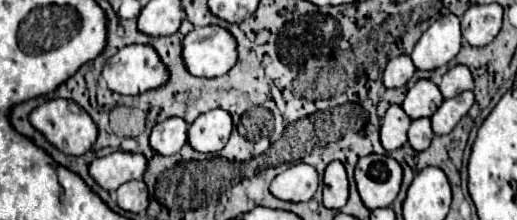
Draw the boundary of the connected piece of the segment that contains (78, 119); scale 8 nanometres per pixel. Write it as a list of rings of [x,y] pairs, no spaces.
[[[47,100],[29,114],[29,122],[63,154],[83,156],[95,142],[91,116],[81,108],[71,112],[67,100]]]

